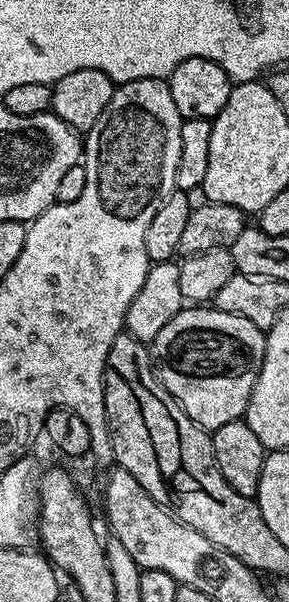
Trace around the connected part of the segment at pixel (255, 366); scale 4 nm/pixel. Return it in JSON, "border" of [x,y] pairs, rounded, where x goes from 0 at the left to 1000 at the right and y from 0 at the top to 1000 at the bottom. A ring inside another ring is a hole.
{"border":[[[654,507],[592,527],[564,547],[550,547],[550,560],[536,560],[522,571],[522,603],[543,628],[647,686],[647,693],[730,719],[758,713],[758,706],[785,706],[785,699],[844,691],[917,598],[917,558],[920,551],[869,540],[855,527],[772,520],[734,507]]]}

